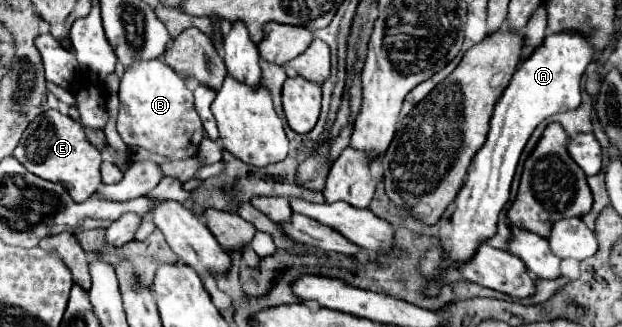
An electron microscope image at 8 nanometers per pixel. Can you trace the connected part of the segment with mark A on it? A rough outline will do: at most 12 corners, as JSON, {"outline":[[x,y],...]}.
{"outline":[[544,38],[496,102],[442,242],[466,262],[496,232],[534,128],[580,104],[596,48]]}

